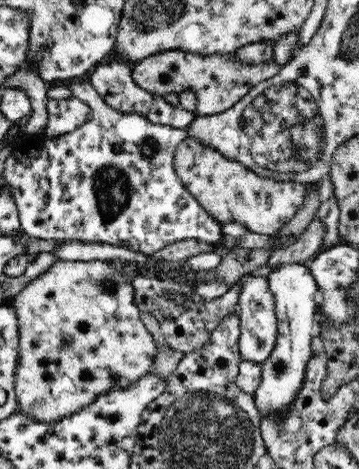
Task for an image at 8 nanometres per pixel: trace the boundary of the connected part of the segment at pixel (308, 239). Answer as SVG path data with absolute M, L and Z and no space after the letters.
M317 217L310 221L302 235L296 237L291 246L272 252L268 264L264 264L256 274L268 279L275 269L286 264L307 264L318 252L322 251L323 237L326 228Z

